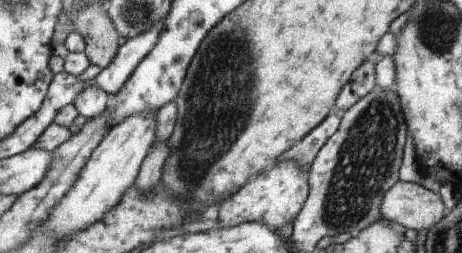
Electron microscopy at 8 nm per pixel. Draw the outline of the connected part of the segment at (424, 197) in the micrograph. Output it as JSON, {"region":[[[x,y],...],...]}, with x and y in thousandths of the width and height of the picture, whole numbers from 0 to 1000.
{"region":[[[859,715],[831,771],[823,858],[877,901],[926,905],[959,858],[963,798],[948,763],[896,719]]]}

